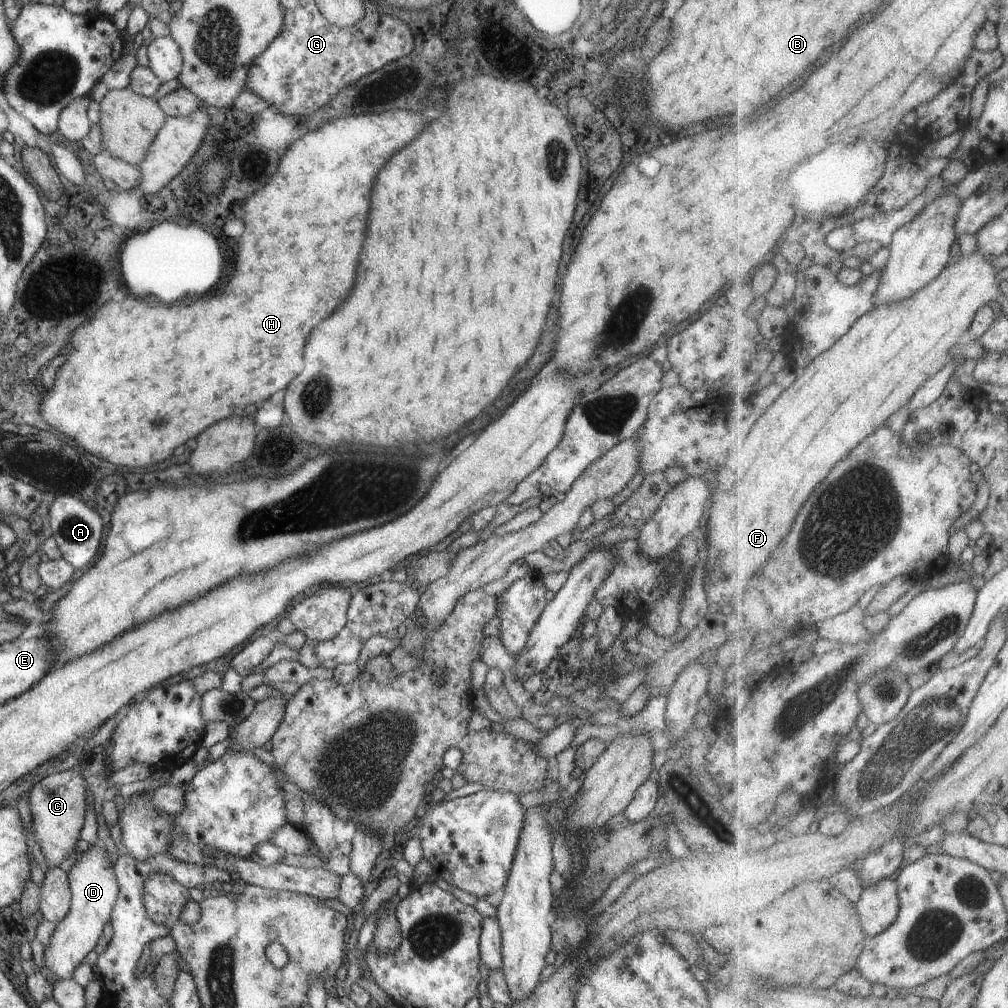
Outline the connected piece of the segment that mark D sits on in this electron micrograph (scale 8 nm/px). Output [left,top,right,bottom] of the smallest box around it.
[43,843,118,982]

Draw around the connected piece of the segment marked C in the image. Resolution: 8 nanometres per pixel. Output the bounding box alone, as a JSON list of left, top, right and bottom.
[29,770,86,868]

